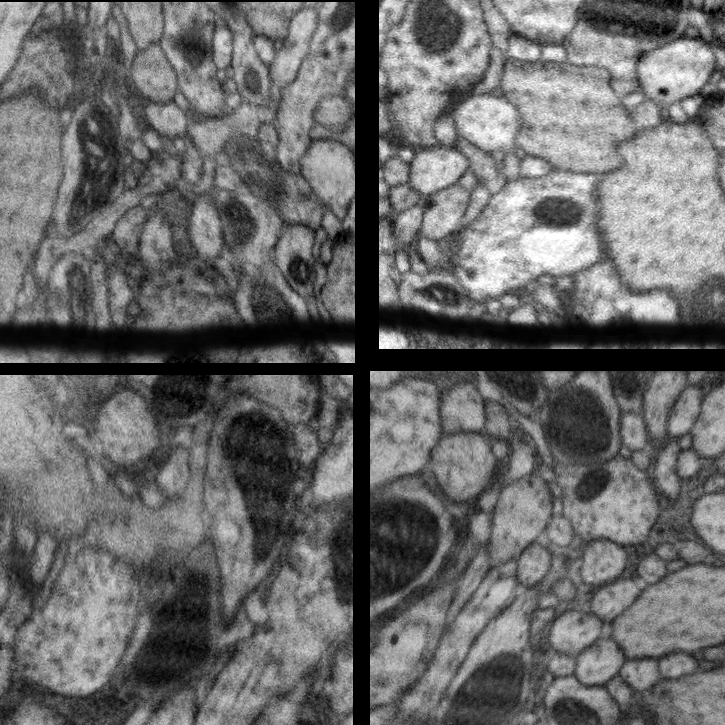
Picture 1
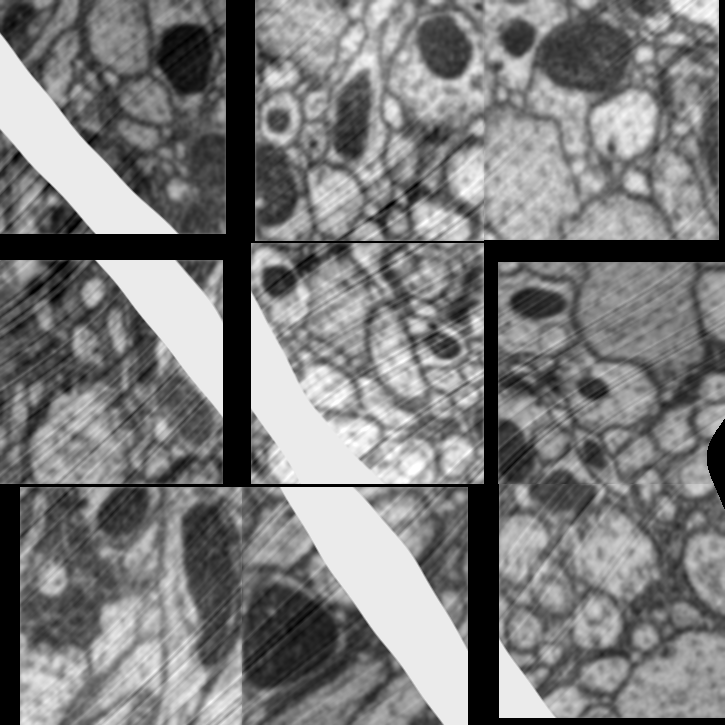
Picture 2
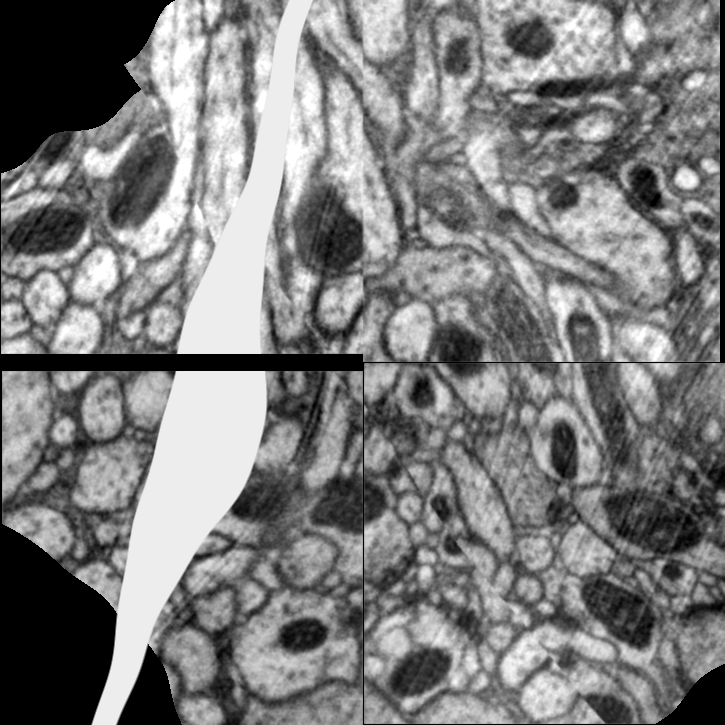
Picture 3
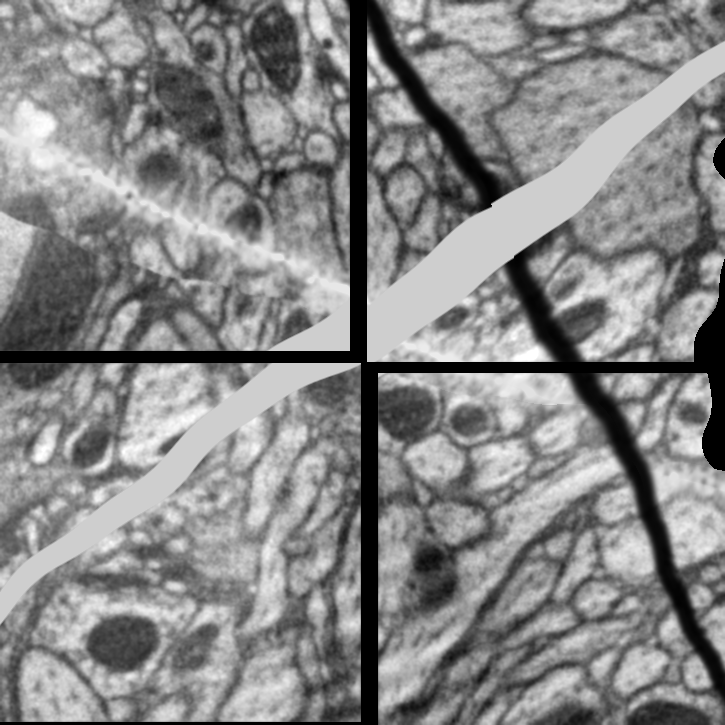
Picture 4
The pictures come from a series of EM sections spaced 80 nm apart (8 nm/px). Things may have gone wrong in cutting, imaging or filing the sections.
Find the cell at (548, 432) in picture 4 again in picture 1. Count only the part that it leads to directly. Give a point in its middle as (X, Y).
(465, 410)

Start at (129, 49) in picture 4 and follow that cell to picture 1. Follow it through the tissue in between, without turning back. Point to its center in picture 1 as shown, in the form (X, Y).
(150, 74)

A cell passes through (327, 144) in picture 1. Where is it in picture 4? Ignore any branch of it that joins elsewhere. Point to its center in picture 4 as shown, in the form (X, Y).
(268, 123)

